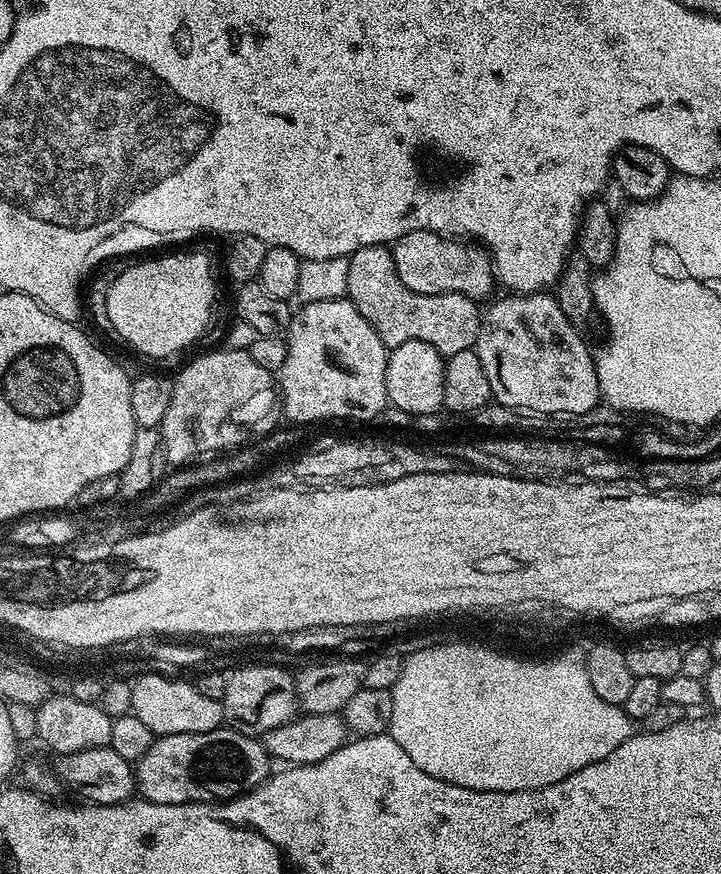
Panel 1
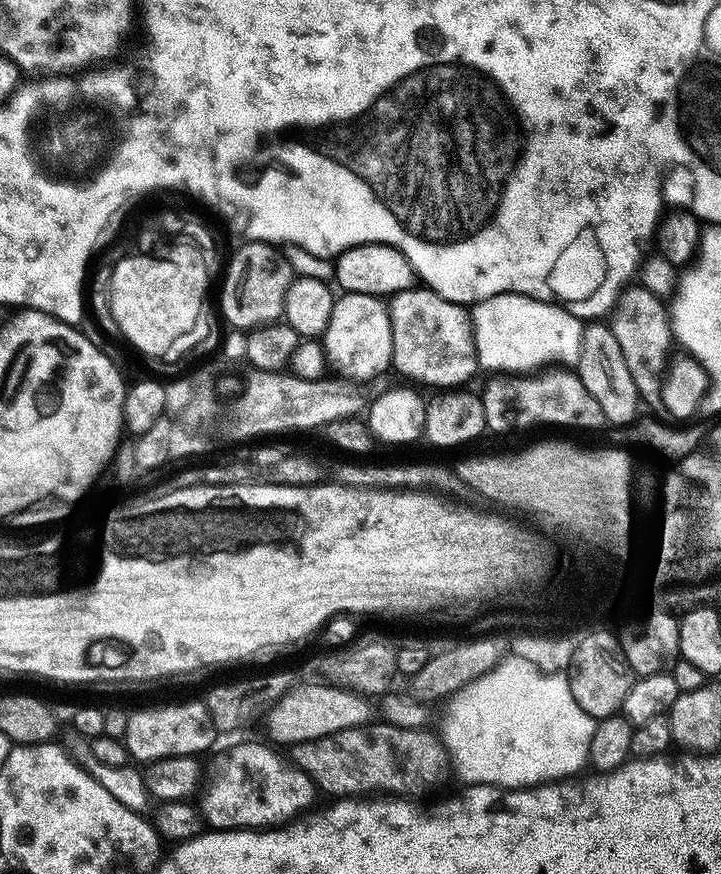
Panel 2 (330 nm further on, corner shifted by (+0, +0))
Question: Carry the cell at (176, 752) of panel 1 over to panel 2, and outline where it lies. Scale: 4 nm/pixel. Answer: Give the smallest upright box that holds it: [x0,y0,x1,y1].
[202,744,318,830]

